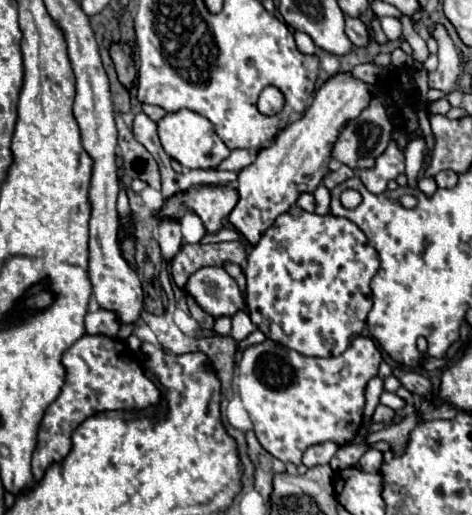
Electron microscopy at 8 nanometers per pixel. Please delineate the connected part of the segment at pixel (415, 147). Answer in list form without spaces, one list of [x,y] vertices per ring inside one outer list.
[[[412,139],[406,149],[406,177],[410,187],[416,187],[418,183],[418,173],[422,169],[422,153],[424,153],[424,139]]]

